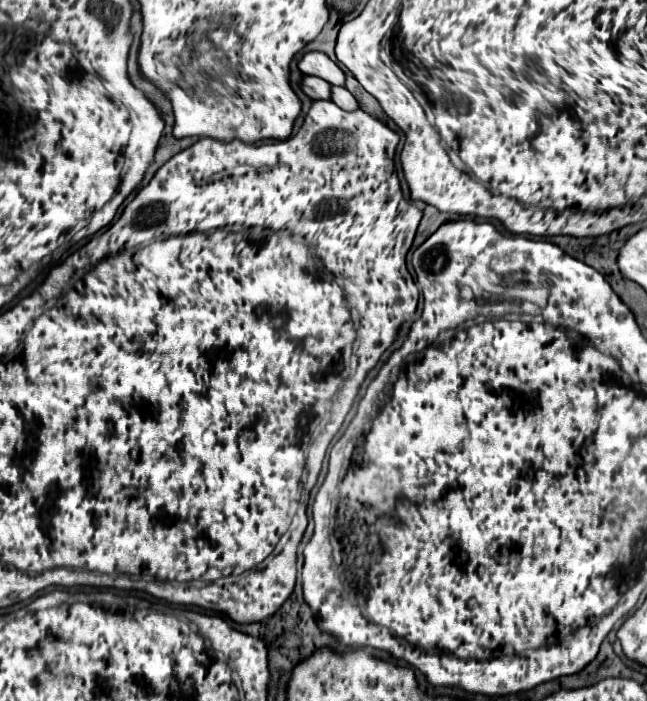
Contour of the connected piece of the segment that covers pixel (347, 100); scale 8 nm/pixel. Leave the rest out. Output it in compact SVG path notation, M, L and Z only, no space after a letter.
M332 86L330 88L330 100L340 106L342 110L356 110L358 104L356 104L356 98L342 86Z

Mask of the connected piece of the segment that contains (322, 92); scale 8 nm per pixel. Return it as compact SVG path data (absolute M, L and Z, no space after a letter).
M304 76L300 84L300 90L312 100L328 100L328 88L330 84L316 76Z

